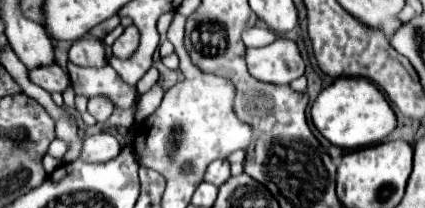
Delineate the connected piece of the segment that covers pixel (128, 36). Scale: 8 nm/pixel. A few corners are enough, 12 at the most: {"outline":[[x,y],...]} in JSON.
{"outline":[[129,25],[113,43],[115,57],[129,57],[139,45],[139,31]]}

